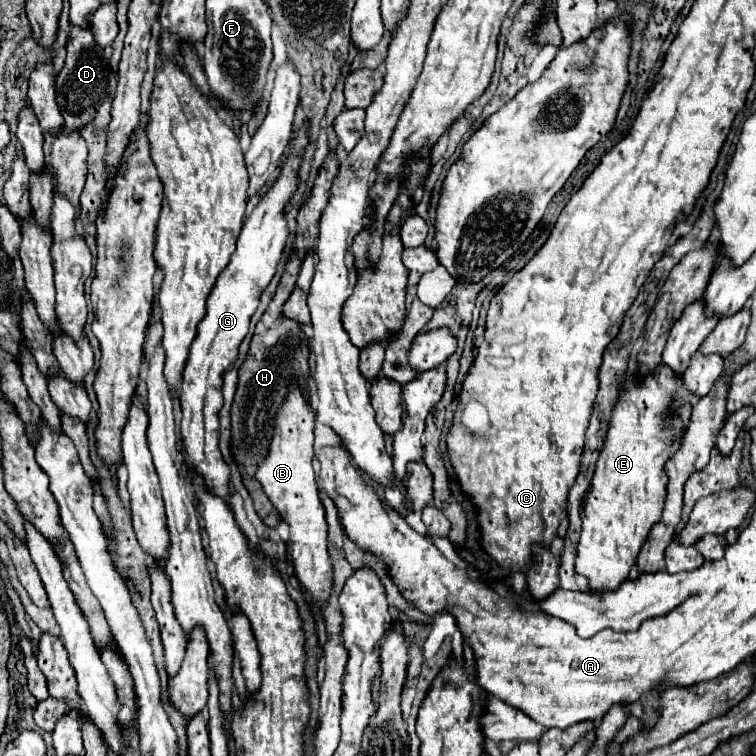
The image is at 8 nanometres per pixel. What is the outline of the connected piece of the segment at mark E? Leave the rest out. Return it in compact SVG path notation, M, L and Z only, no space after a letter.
M660 365L660 371L656 371L656 375L652 375L652 379L644 383L644 387L628 387L628 383L624 383L612 413L612 423L606 435L604 451L600 451L592 485L584 503L582 533L580 533L578 553L574 563L574 571L588 579L590 591L594 593L616 591L628 579L630 569L634 567L636 557L640 553L640 547L648 537L648 531L652 529L652 525L660 523L660 515L666 499L664 463L680 449L684 429L690 423L694 399L696 399L694 395L688 395L688 391L684 391L682 379L680 379L680 387L672 383L672 371L668 371L668 367L664 365Z

